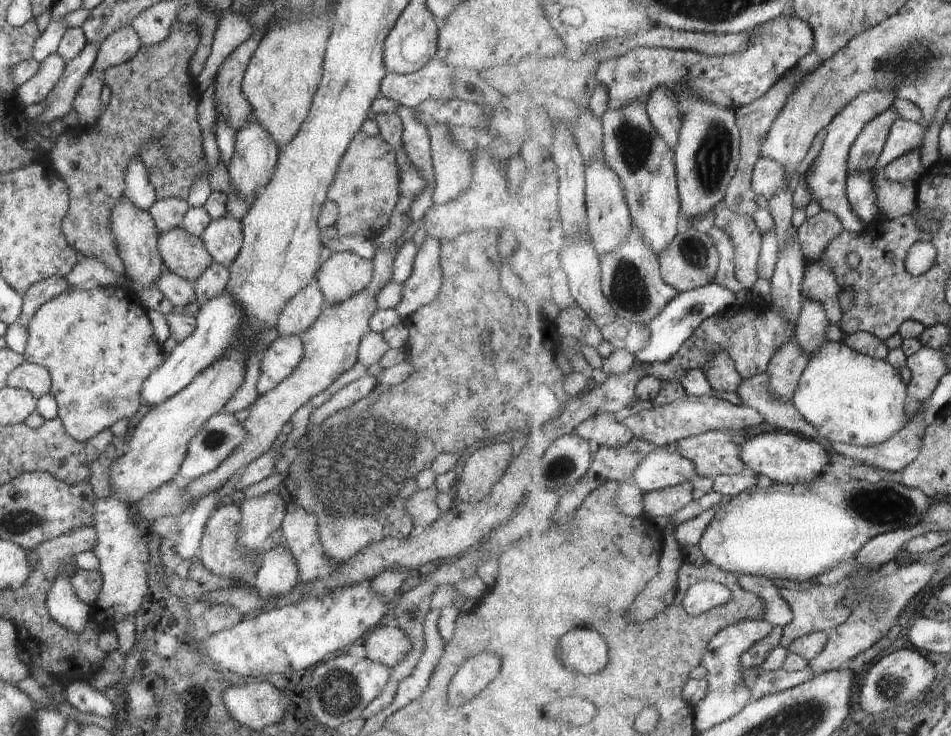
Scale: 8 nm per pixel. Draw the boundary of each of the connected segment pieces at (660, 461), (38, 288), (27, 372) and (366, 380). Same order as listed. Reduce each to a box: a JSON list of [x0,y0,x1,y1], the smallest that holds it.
[[634,448,698,496],[16,277,69,327],[6,361,51,399],[310,374,378,427]]

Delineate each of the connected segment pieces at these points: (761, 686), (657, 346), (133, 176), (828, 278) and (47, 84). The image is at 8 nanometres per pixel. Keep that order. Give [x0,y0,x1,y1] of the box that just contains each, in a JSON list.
[[752,668,816,701],[637,282,736,362],[123,160,157,212],[802,262,844,327],[15,52,66,106]]

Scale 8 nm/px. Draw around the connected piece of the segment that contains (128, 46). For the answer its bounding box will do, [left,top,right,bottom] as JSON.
[92,26,141,74]

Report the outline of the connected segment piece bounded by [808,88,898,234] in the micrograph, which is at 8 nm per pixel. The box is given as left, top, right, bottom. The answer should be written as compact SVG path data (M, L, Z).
M880 88L872 90L868 94L860 94L830 124L827 129L828 136L823 143L823 147L808 169L810 186L812 186L812 200L821 204L822 209L826 210L826 212L834 212L842 220L845 230L849 232L858 232L860 234L860 232L865 232L867 227L866 222L862 222L860 216L854 214L852 204L850 204L850 197L848 196L847 180L852 147L870 122L878 118L878 116L882 116L884 112L896 104L896 98L898 98L898 94L894 90L880 90Z

